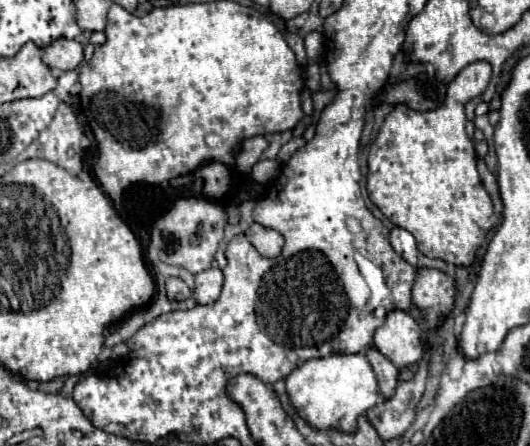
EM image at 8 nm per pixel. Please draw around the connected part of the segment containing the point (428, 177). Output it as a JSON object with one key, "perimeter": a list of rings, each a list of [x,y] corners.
{"perimeter":[[[477,61],[467,65],[451,83],[447,99],[439,109],[433,111],[411,111],[405,105],[397,105],[383,121],[381,131],[369,151],[369,173],[367,191],[371,201],[391,219],[397,227],[407,229],[419,245],[419,251],[433,259],[443,259],[453,265],[471,265],[477,249],[487,239],[487,233],[495,227],[497,215],[493,213],[493,203],[481,185],[477,173],[475,147],[465,133],[465,103],[487,87],[491,79],[491,65]]]}

